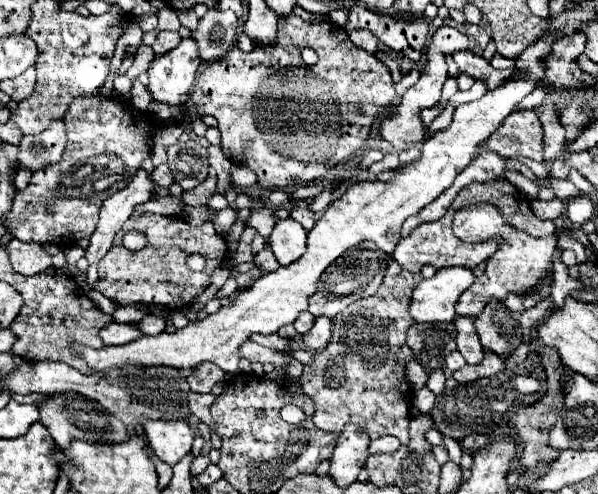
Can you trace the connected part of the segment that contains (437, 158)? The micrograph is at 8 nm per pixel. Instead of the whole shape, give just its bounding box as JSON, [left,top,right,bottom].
[70,32,558,378]

